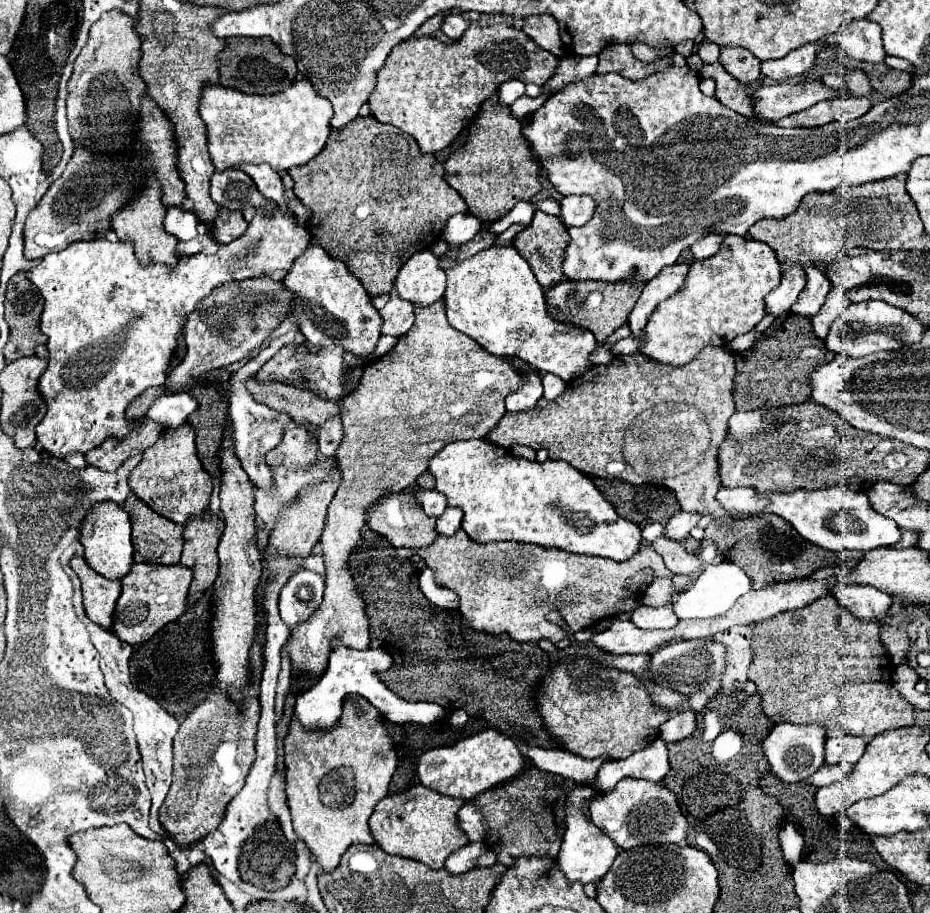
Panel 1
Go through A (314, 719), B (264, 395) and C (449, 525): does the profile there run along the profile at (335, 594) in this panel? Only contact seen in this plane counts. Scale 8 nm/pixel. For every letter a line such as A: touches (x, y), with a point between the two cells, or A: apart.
A: touches (330, 654)
B: touches (339, 406)
C: apart

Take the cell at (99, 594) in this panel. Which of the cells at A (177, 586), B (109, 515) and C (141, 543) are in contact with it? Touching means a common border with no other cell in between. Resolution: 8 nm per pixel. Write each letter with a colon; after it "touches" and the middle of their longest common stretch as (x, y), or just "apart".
A: touches (116, 605)
B: touches (97, 571)
C: apart

